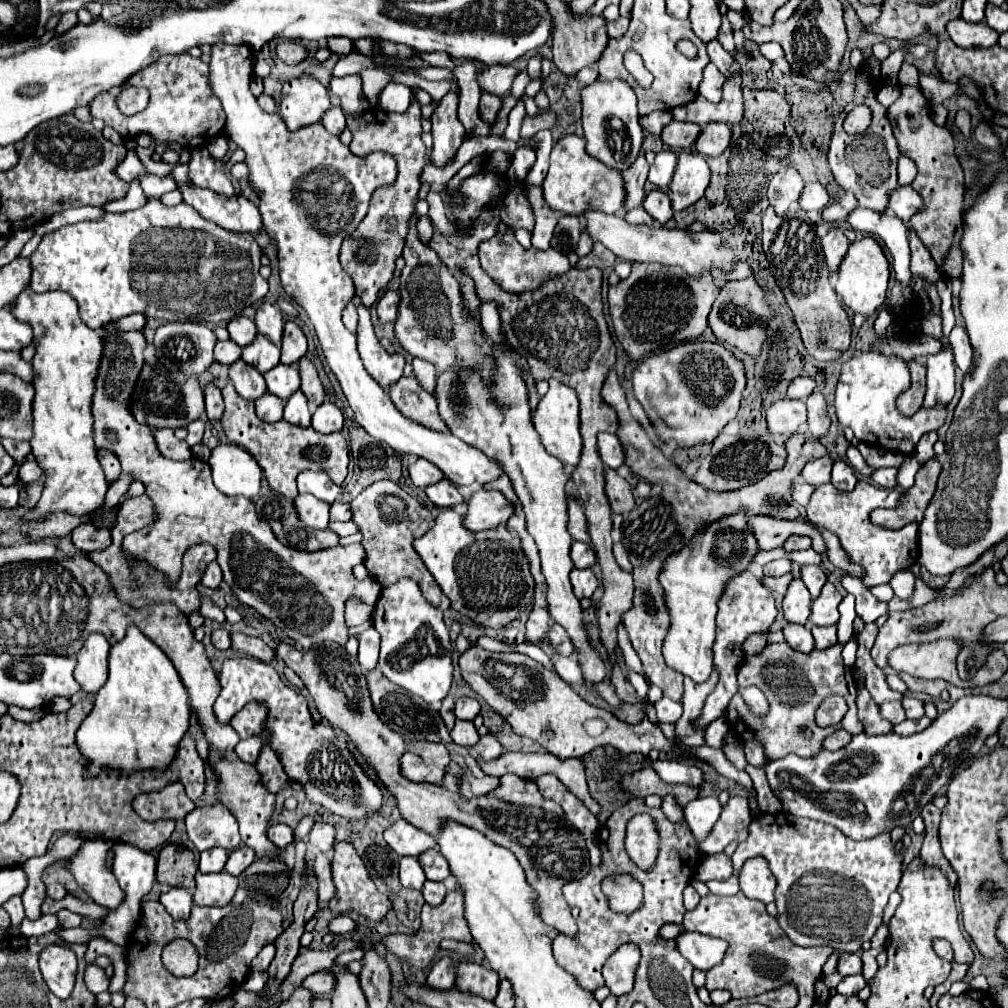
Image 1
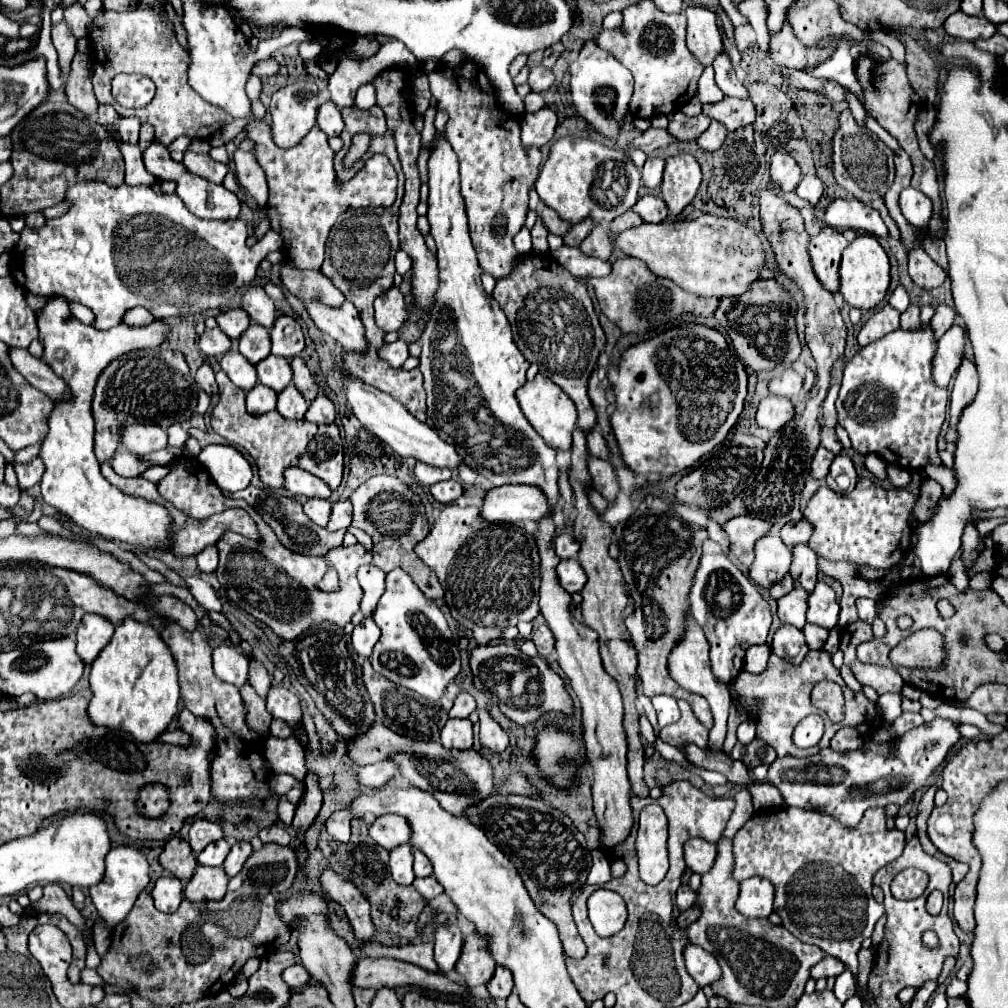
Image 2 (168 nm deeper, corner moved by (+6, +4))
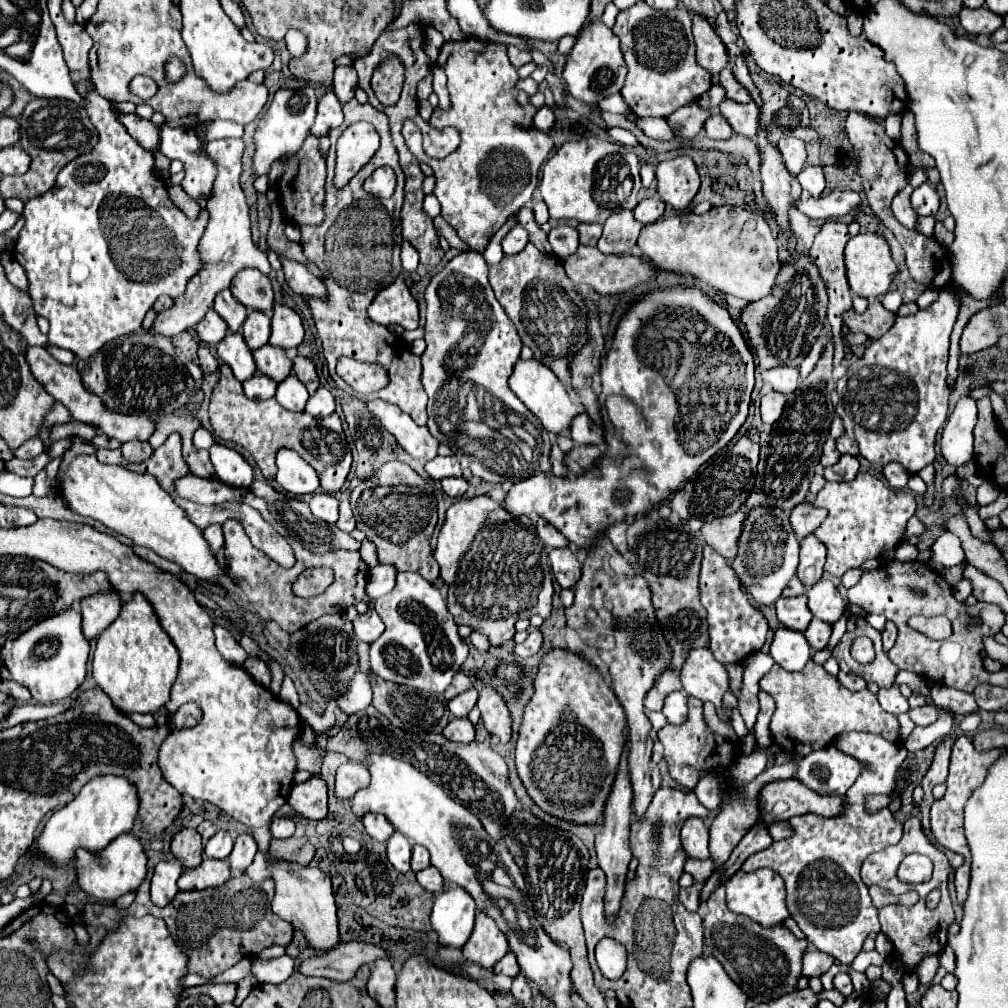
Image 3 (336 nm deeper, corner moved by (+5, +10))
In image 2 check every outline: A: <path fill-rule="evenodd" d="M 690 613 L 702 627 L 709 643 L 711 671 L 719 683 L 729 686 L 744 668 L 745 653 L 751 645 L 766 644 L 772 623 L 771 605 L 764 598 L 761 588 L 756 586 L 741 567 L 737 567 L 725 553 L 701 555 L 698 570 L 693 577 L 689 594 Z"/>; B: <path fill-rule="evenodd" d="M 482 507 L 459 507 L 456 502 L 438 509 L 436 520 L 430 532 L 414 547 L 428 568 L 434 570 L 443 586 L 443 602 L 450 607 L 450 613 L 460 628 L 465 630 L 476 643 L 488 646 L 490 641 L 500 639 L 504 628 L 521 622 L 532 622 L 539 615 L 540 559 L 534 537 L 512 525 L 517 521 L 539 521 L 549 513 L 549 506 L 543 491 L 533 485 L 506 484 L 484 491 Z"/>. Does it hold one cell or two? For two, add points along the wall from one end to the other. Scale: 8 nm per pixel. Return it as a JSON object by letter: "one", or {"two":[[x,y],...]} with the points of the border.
{"A":"one","B":{"two":[[479,509],[479,516],[488,522],[509,522],[511,524]]}}

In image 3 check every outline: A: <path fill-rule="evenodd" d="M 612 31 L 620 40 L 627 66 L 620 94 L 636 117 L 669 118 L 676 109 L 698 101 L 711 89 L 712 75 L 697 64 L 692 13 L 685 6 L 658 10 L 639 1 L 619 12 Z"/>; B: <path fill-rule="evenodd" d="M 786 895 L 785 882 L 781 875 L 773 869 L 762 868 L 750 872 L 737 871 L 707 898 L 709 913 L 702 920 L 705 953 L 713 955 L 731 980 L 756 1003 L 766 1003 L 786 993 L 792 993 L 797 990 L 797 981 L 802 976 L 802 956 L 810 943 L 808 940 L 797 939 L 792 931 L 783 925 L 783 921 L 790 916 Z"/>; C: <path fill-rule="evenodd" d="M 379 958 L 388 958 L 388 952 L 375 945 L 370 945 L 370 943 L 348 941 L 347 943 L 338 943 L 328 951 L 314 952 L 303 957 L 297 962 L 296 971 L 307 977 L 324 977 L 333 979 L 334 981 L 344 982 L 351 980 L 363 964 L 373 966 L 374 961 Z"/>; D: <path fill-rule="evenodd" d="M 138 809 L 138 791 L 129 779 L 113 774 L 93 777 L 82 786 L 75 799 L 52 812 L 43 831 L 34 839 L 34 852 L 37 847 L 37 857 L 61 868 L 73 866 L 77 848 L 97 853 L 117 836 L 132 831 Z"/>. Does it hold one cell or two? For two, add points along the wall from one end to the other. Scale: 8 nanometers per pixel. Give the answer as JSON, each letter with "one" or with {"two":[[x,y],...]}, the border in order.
{"A":"one","B":{"two":[[724,884],[725,904],[731,911],[745,914],[754,922],[765,927],[782,924]]},"C":"one","D":"one"}

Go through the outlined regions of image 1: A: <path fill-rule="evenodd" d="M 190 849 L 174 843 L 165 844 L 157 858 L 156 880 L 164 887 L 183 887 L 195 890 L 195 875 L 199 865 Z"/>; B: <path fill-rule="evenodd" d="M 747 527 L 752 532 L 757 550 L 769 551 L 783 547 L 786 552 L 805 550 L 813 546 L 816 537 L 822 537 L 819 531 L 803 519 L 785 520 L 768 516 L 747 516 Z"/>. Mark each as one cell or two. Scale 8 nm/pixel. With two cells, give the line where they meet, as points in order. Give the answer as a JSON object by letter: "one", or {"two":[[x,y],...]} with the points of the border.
{"A":"one","B":{"two":[[813,540],[807,535],[792,534],[782,544],[783,546]]}}

